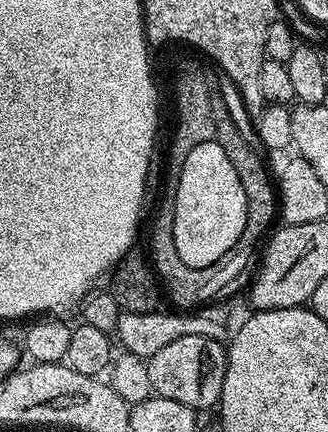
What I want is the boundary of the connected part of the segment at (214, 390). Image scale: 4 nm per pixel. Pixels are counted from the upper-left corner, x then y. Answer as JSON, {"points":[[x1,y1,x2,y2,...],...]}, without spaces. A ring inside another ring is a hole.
{"points":[[180,336,180,340,172,340,172,344,160,348,146,363,148,376,152,380,154,394,159,398,176,400,176,404,184,404,196,412,210,410,222,401,224,376,226,375,225,345,216,338,208,336]]}

